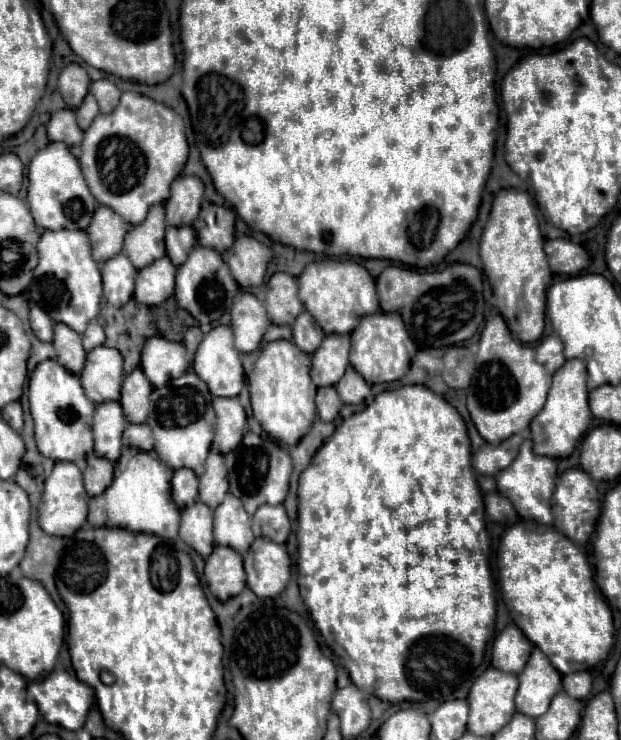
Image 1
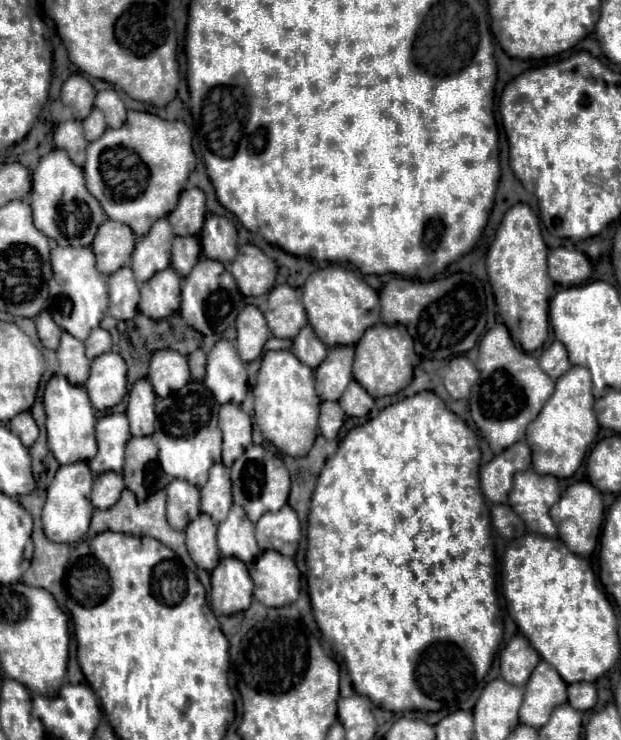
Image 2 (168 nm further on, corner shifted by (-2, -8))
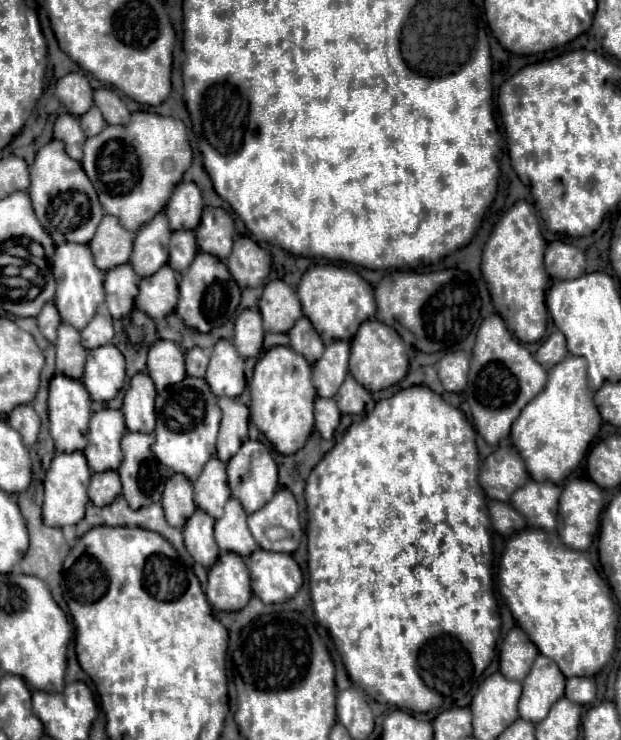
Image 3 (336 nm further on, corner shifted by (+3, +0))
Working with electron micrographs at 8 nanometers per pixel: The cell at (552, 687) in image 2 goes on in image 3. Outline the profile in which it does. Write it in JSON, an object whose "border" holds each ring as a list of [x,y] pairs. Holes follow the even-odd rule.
{"border":[[[540,654],[522,682],[522,698],[518,704],[520,718],[534,724],[544,720],[550,706],[564,696],[564,682],[566,678],[554,660]]]}

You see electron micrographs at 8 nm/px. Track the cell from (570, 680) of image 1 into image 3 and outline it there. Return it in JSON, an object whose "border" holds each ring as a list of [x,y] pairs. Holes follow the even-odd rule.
{"border":[[[568,678],[566,680],[566,698],[576,704],[592,704],[596,698],[596,688],[592,678]]]}

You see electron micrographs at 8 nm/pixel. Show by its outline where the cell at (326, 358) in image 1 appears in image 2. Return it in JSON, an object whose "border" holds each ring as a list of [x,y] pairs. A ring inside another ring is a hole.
{"border":[[[353,346],[329,348],[325,362],[315,370],[315,388],[321,400],[339,400],[345,392],[347,384],[353,380],[351,376],[353,364]]]}

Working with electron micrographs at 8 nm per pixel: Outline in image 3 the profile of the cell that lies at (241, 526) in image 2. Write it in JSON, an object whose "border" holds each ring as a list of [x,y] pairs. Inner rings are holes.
{"border":[[[230,498],[226,502],[224,516],[218,518],[214,524],[214,538],[224,552],[236,552],[242,558],[254,552],[256,542],[246,526],[246,512],[242,504],[238,504],[238,500]]]}

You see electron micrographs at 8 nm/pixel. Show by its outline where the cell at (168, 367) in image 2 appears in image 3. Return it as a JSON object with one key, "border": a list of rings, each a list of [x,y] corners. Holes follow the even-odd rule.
{"border":[[[158,340],[148,350],[148,374],[156,384],[156,390],[162,390],[170,384],[184,380],[184,352],[178,344],[170,340]]]}

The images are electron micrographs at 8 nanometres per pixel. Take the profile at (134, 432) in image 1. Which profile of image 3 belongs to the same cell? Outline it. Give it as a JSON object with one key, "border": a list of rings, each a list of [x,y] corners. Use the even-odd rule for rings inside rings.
{"border":[[[126,432],[126,436],[122,438],[122,452],[124,452],[124,460],[118,468],[118,474],[122,478],[122,494],[128,500],[130,508],[142,508],[146,504],[152,502],[160,502],[162,492],[164,492],[164,482],[170,476],[170,470],[164,470],[160,466],[160,462],[156,460],[154,452],[150,450],[154,444],[154,436],[152,434],[142,434],[142,432]]]}

